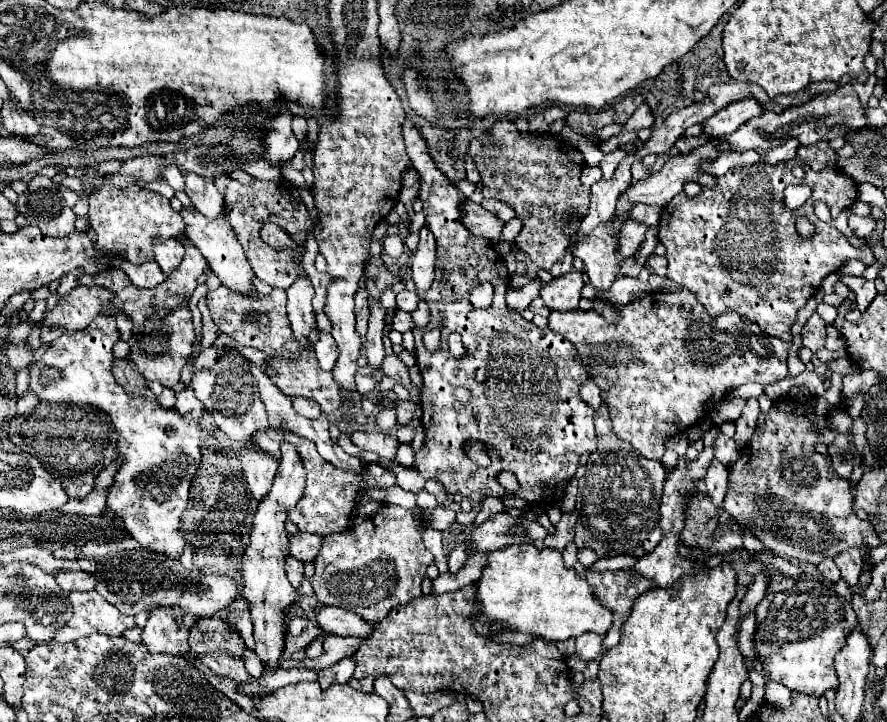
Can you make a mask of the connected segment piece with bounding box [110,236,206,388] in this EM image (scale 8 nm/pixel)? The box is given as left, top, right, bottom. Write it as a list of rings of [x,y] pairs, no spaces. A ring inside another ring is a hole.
[[[180,236],[176,238],[184,246],[184,258],[180,266],[164,280],[162,284],[154,288],[138,288],[128,276],[122,272],[116,276],[116,272],[110,272],[110,290],[116,292],[112,298],[112,304],[130,316],[134,328],[132,328],[132,338],[128,340],[130,344],[130,362],[132,368],[140,372],[140,376],[146,382],[160,382],[164,388],[174,388],[180,380],[180,372],[192,352],[192,342],[194,342],[194,322],[192,322],[192,312],[186,304],[186,296],[190,296],[196,288],[196,278],[204,272],[206,260],[204,256],[194,248],[186,244],[186,238]]]

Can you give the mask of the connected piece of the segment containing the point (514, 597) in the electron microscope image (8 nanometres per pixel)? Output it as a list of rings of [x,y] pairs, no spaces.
[[[514,544],[502,550],[488,552],[488,566],[478,582],[478,604],[482,608],[480,622],[506,622],[512,630],[496,634],[500,642],[528,644],[536,636],[550,642],[576,638],[584,632],[604,636],[612,624],[612,610],[602,606],[594,596],[592,586],[572,568],[566,568],[562,554],[552,548],[536,550],[534,544]]]

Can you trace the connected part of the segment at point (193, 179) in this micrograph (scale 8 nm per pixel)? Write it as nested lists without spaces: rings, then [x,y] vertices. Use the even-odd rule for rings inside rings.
[[[182,172],[182,176],[186,180],[186,194],[200,214],[208,218],[222,218],[226,214],[224,198],[214,186],[214,182],[192,172]]]

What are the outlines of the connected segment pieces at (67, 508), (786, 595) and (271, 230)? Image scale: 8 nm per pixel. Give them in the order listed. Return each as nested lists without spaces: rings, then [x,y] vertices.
[[[94,490],[90,492],[86,498],[76,500],[69,498],[68,502],[59,510],[64,514],[77,514],[78,516],[100,516],[108,506],[106,506],[106,498],[108,498],[108,490]]]
[[[804,578],[796,580],[796,586],[786,592],[774,594],[768,616],[764,622],[756,626],[754,632],[754,646],[756,656],[762,662],[764,672],[768,674],[768,680],[784,684],[792,692],[802,692],[810,696],[822,696],[826,690],[834,690],[838,686],[838,676],[834,668],[834,656],[844,646],[848,632],[858,624],[858,618],[850,606],[848,600],[838,596],[832,588],[832,584],[816,580],[816,578]]]
[[[266,224],[262,230],[260,230],[264,242],[268,242],[272,248],[292,248],[294,246],[294,240],[284,234],[284,230],[280,230],[280,226],[276,224]]]

